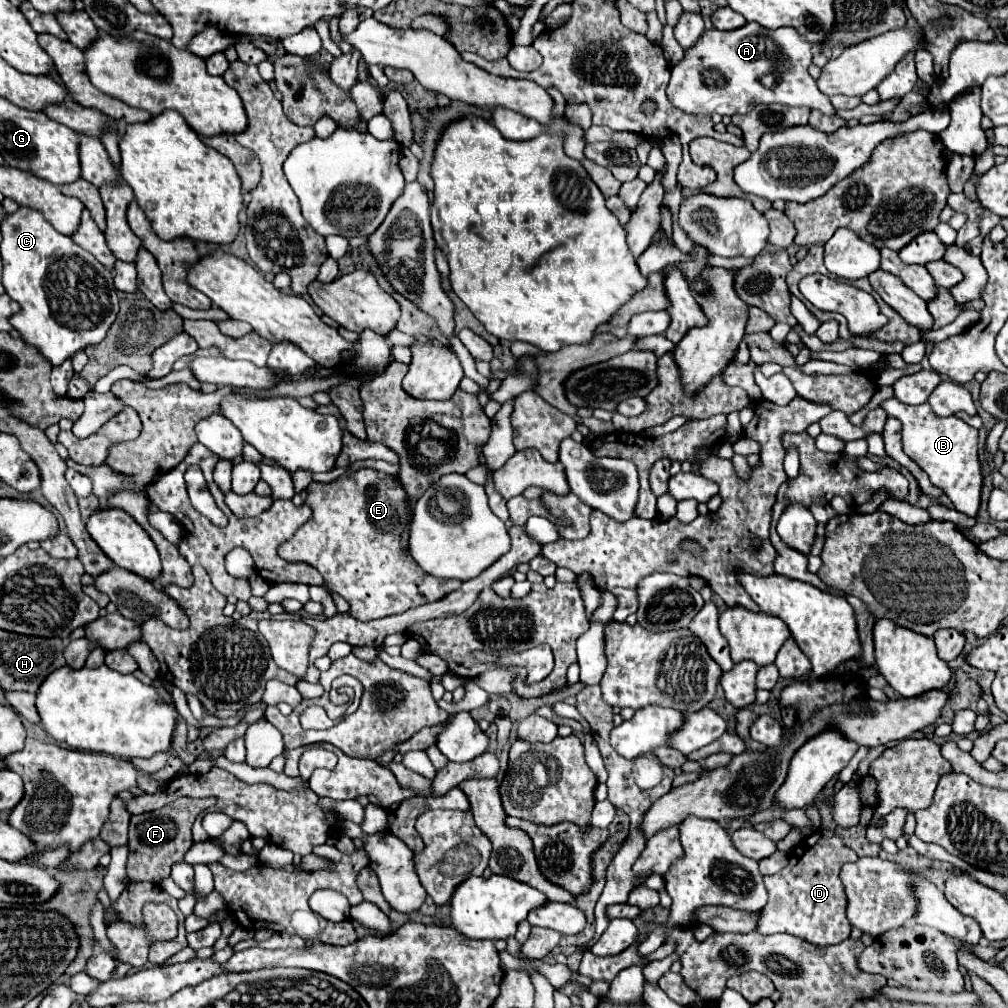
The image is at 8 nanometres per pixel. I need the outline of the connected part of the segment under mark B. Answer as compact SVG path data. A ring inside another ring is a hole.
M892 397L884 401L882 407L890 417L896 417L902 421L904 453L928 473L930 481L936 487L944 489L944 493L954 503L956 511L976 517L980 509L980 493L984 485L982 467L978 459L978 431L954 415L938 417L928 403L906 405L906 403L900 403L896 397Z

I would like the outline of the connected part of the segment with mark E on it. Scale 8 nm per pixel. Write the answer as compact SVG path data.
M358 469L338 477L332 483L310 483L306 505L312 509L310 521L306 521L306 525L302 525L294 537L290 537L290 541L284 541L278 547L278 555L282 559L284 555L298 555L302 563L318 569L326 585L352 605L352 613L358 617L358 621L372 621L404 613L406 609L438 601L462 585L458 579L440 579L428 575L418 563L412 561L410 551L402 547L402 529L410 525L410 503L402 483L394 475L374 469Z

